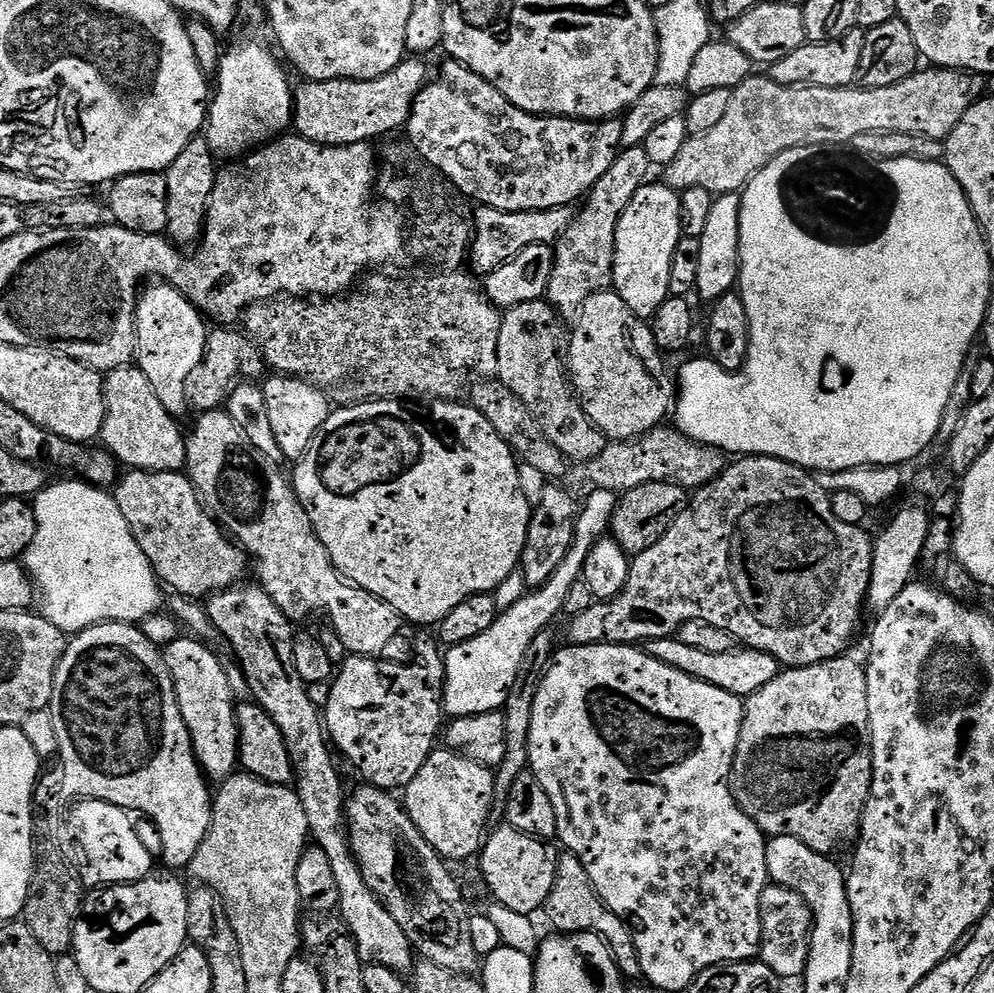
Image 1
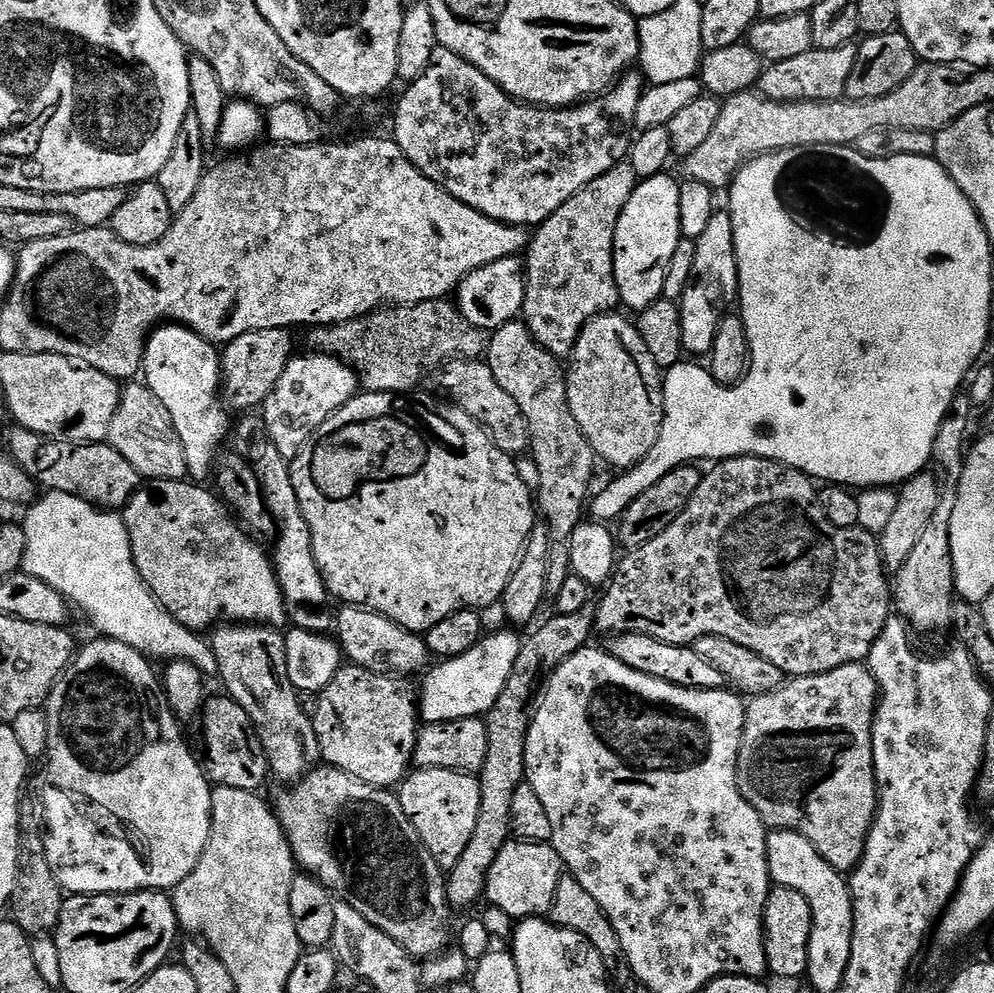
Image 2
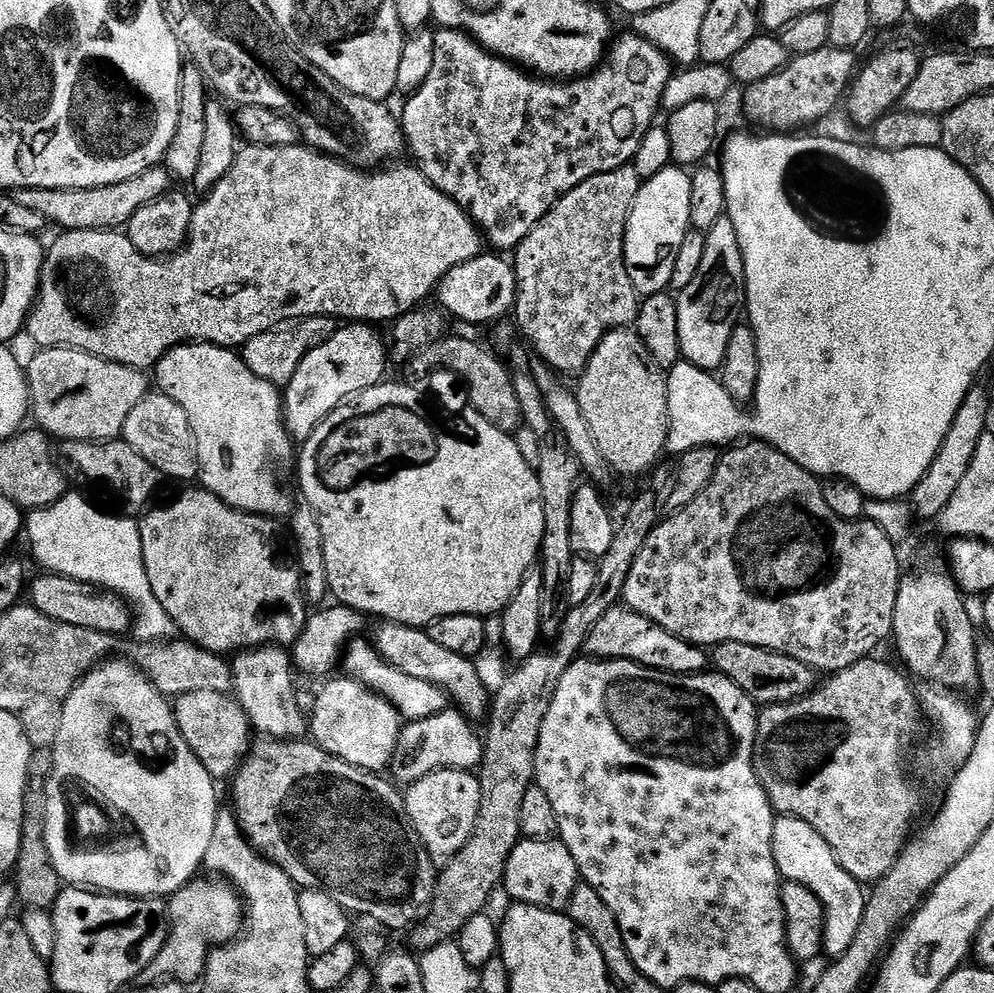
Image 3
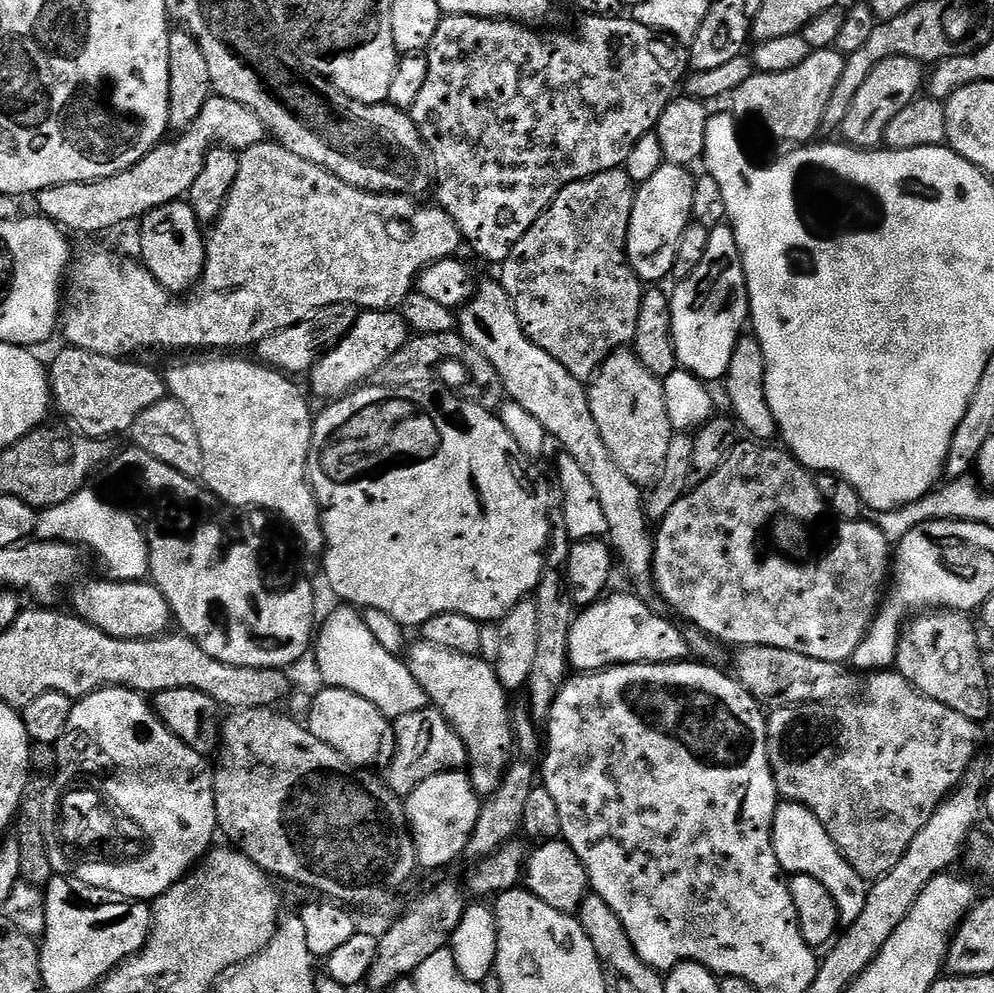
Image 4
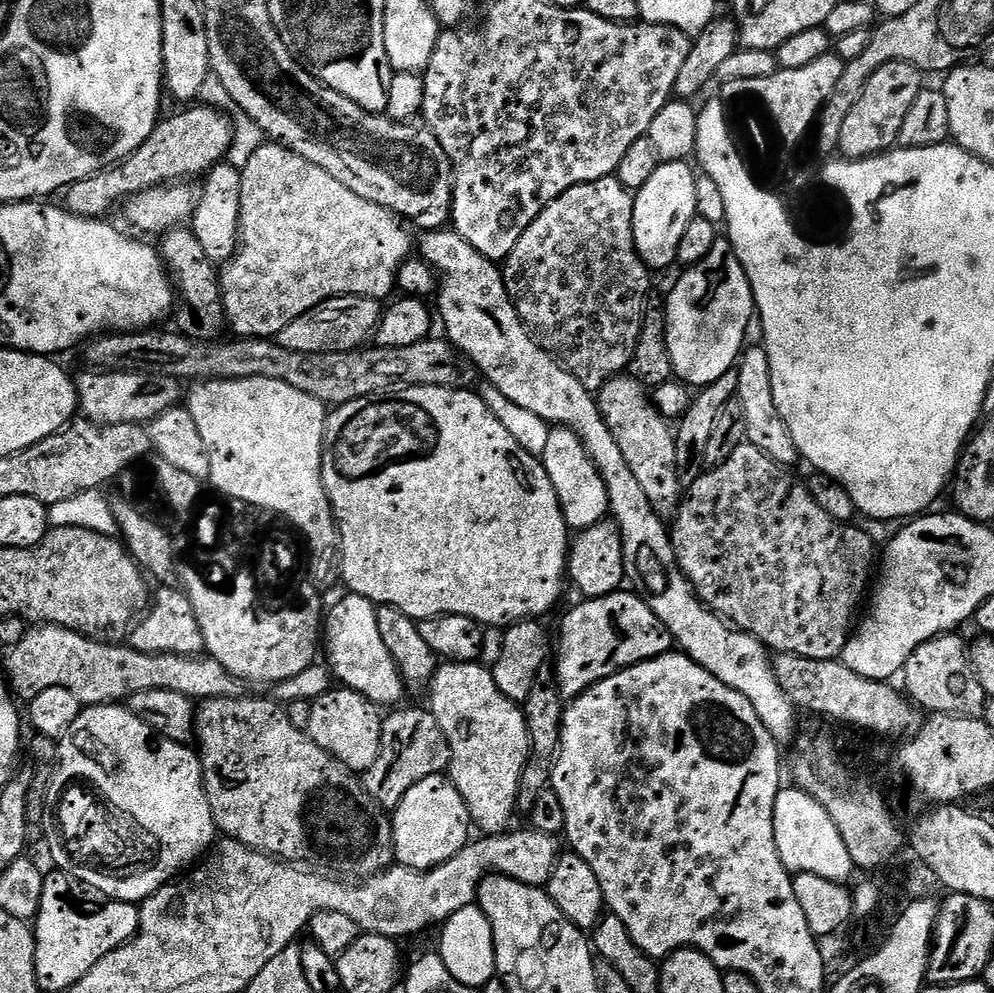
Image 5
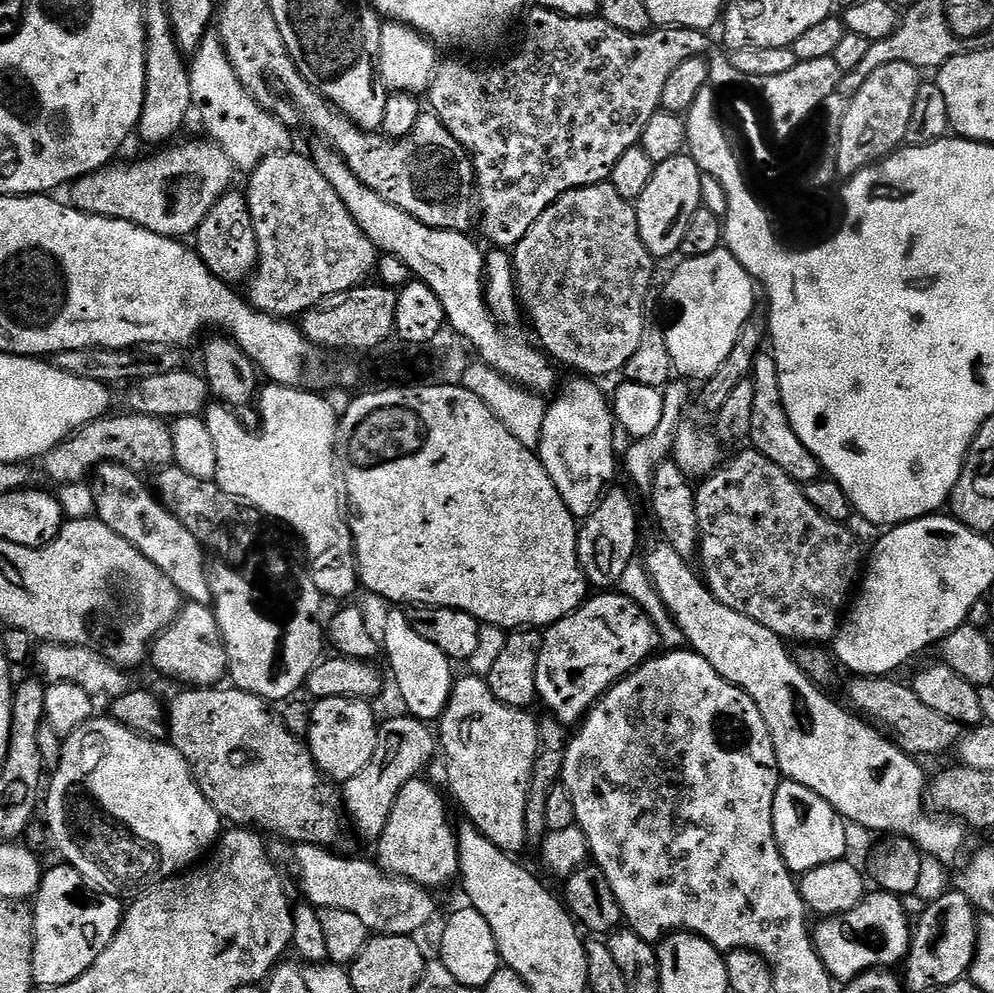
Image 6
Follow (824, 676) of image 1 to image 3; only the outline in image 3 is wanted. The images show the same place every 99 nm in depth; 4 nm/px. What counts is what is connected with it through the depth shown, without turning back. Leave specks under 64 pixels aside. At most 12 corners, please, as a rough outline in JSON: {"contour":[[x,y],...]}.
{"contour":[[859,660],[770,704],[752,762],[855,880],[906,847],[922,704]]}

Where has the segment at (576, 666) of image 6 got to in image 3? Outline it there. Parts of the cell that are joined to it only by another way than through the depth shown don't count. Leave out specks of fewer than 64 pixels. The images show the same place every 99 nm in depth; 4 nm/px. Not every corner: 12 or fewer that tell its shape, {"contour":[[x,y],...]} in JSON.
{"contour":[[627,606],[598,618],[584,652],[679,676],[710,664],[703,647]]}

